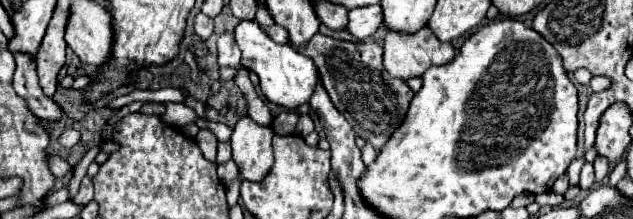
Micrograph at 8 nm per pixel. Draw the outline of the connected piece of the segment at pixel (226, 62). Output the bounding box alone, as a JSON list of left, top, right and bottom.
[218,32,240,68]

